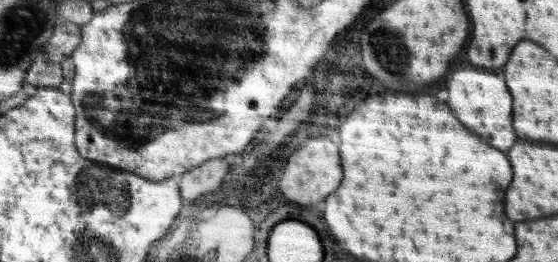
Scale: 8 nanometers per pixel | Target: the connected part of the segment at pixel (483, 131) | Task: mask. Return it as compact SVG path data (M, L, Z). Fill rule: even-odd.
M459 69L451 75L447 93L447 105L453 109L455 117L483 141L501 151L507 151L517 141L511 125L511 93L507 91L507 85L499 75L481 69Z

